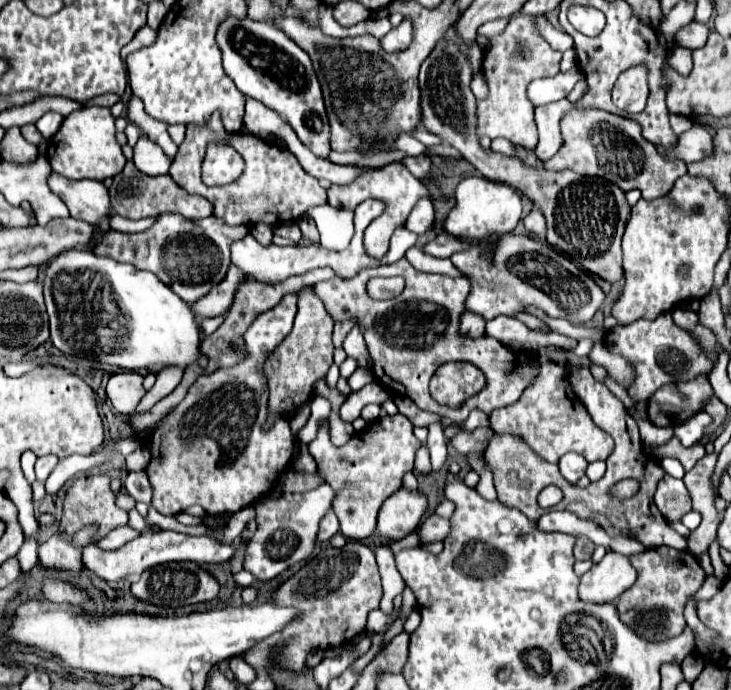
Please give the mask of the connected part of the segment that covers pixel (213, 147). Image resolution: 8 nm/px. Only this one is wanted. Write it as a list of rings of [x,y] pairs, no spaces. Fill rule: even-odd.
[[[210,143],[202,161],[202,181],[206,185],[226,185],[240,177],[244,161],[228,143]]]

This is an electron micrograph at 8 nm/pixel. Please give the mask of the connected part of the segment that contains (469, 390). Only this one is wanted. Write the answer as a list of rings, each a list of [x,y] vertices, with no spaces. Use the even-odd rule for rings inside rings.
[[[452,361],[434,373],[430,393],[438,403],[458,407],[462,401],[476,395],[484,383],[486,379],[478,367],[466,361]]]

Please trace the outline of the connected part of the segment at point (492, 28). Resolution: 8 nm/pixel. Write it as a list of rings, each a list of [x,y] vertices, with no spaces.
[[[496,19],[486,22],[478,28],[477,35],[484,35],[486,37],[498,35],[506,27],[506,23],[508,23],[508,19]]]

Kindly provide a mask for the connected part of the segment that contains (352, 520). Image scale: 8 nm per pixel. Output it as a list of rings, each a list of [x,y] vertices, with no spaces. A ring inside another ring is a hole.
[[[382,413],[382,417],[378,417],[378,421],[368,427],[368,431],[354,435],[350,443],[338,449],[330,441],[328,424],[328,421],[320,423],[318,435],[308,445],[308,450],[318,463],[322,479],[330,483],[334,491],[338,491],[332,509],[340,519],[342,535],[346,539],[368,539],[376,531],[382,503],[402,487],[402,475],[414,466],[420,473],[432,470],[429,451],[426,443],[420,447],[420,441],[412,433],[412,423],[404,415],[390,417]]]

